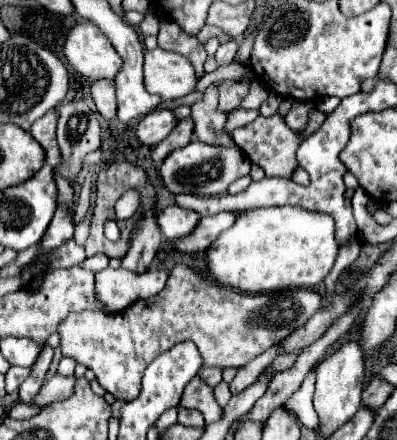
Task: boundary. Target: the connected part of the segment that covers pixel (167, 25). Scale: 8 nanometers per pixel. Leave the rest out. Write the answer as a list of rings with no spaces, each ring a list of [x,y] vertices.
[[[159,20],[157,42],[159,42],[159,48],[163,48],[163,50],[171,50],[171,52],[187,56],[189,62],[195,66],[195,72],[199,78],[205,74],[203,64],[205,64],[207,52],[203,48],[203,44],[195,36],[189,36],[187,32],[183,32],[179,28],[179,24],[175,24],[171,20]]]

